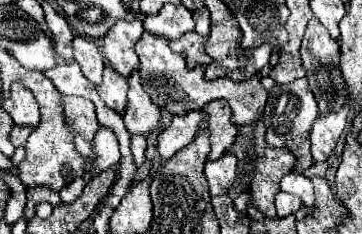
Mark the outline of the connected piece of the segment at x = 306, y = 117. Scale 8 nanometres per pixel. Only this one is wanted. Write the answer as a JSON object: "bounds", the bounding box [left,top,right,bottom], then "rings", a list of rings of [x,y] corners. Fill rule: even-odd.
{"bounds":[263,79,319,173],"rings":[[[297,79],[293,83],[275,85],[269,89],[269,97],[267,97],[265,113],[263,113],[263,121],[267,127],[267,143],[271,143],[273,147],[291,149],[293,155],[297,157],[297,165],[295,165],[297,173],[303,173],[307,167],[313,165],[313,157],[309,151],[311,149],[309,131],[311,131],[311,125],[317,119],[317,115],[319,115],[317,101],[307,87],[307,79]]]}

